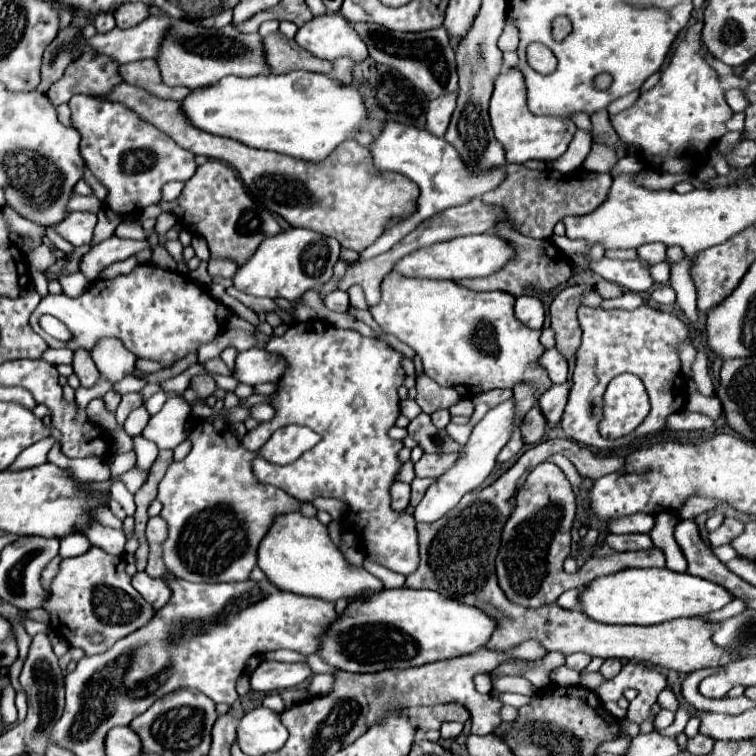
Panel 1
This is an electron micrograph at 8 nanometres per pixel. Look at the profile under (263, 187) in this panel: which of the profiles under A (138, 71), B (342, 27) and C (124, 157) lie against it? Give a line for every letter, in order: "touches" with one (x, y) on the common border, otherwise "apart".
A: touches (148, 92)
B: apart
C: touches (149, 123)

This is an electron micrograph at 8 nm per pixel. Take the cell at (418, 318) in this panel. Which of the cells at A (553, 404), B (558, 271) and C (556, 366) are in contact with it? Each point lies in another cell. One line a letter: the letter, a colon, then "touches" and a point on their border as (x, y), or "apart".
A: touches (546, 391)
B: touches (484, 291)
C: touches (545, 367)

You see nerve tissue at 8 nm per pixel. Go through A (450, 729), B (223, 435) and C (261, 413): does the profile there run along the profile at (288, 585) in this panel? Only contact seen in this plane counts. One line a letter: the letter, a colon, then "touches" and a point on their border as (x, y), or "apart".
A: apart
B: touches (268, 530)
C: apart

